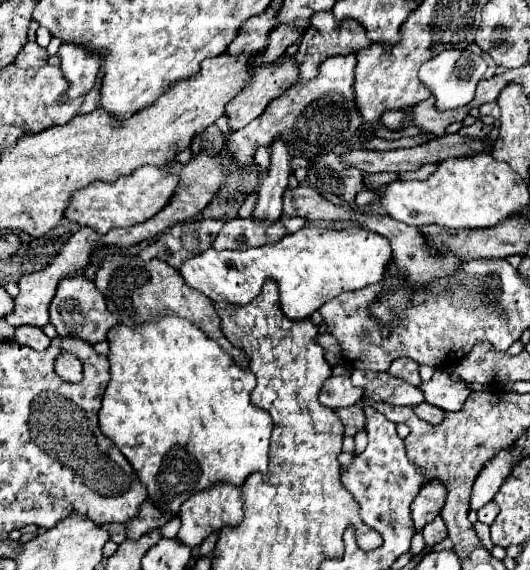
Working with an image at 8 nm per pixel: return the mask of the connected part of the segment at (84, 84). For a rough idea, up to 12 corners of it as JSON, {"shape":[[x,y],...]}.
{"shape":[[62,45],[60,69],[70,83],[62,101],[86,95],[100,59],[82,47]]}

